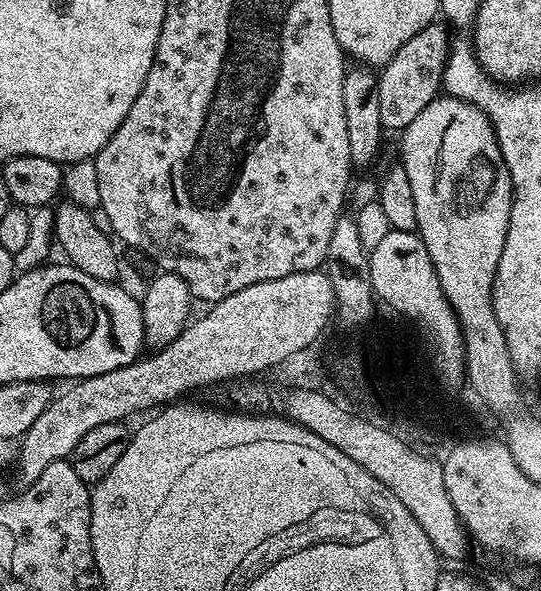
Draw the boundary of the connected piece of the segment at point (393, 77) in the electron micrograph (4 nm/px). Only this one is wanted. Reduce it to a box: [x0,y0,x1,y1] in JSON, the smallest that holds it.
[377,20,452,132]

